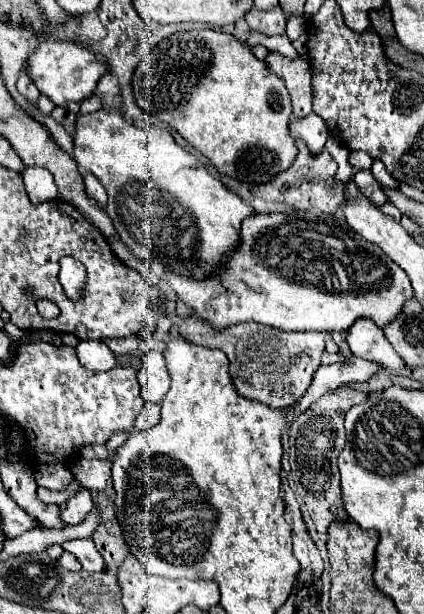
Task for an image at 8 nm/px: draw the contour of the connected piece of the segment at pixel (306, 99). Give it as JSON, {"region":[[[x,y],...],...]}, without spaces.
{"region":[[[270,51],[266,57],[270,69],[286,81],[286,89],[292,97],[294,117],[302,119],[312,113],[312,89],[310,89],[310,65],[304,55],[288,59],[278,51]]]}

